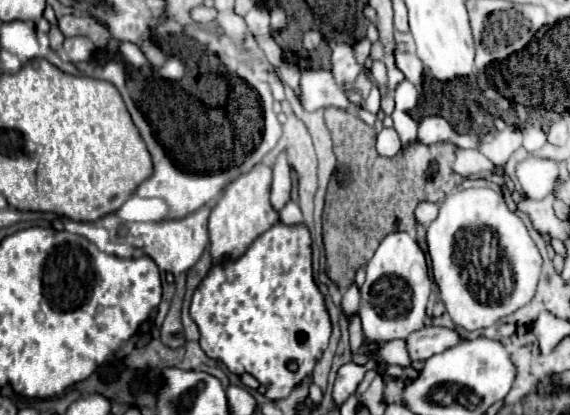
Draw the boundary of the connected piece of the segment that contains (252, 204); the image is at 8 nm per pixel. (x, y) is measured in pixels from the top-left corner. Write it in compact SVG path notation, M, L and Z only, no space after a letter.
M256 164L252 170L226 184L222 198L212 208L212 214L208 218L210 254L214 262L220 262L224 254L238 258L262 232L278 222L278 212L270 206L270 184L272 168L266 164Z

